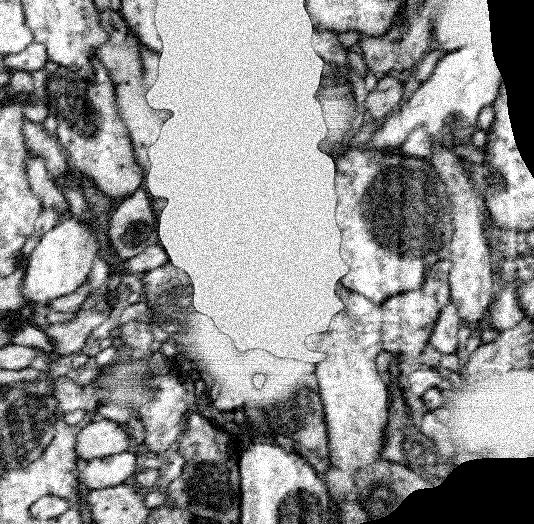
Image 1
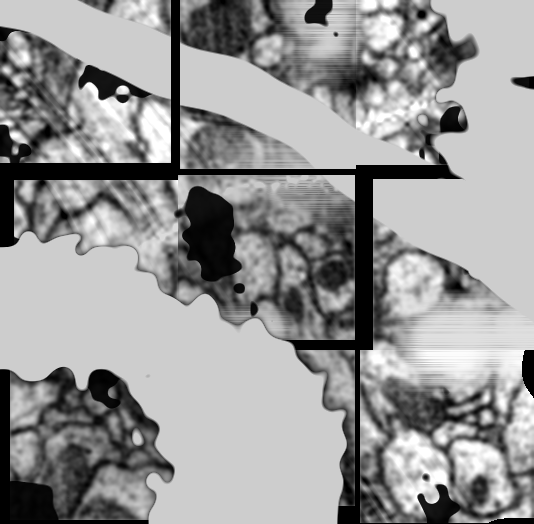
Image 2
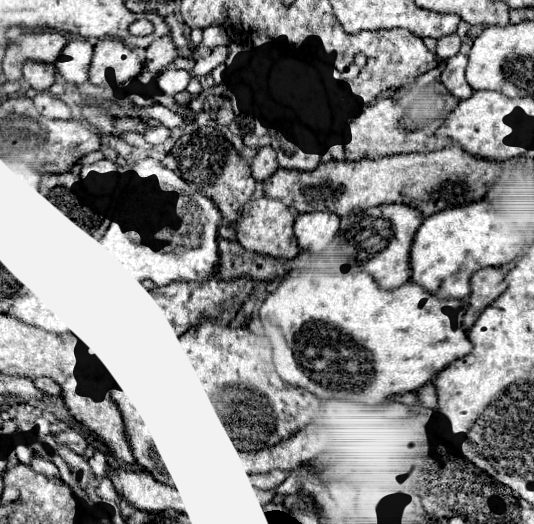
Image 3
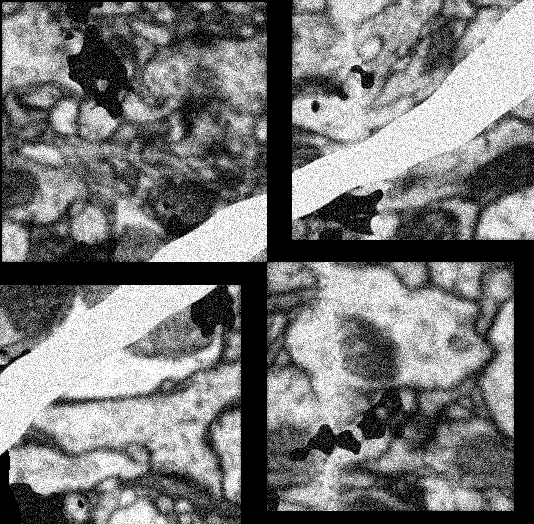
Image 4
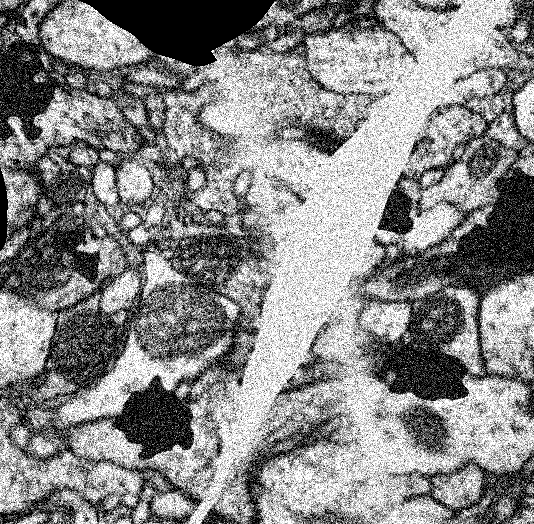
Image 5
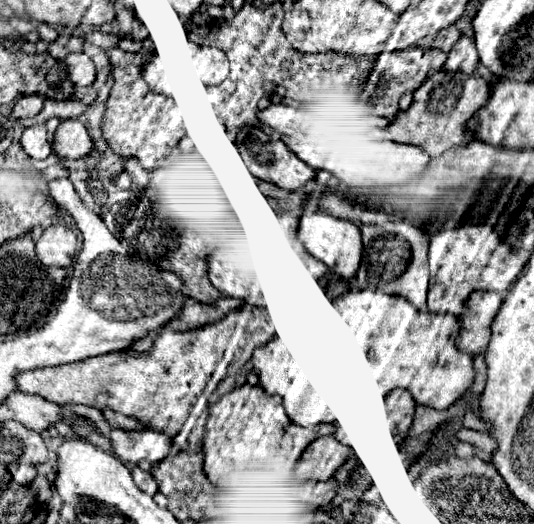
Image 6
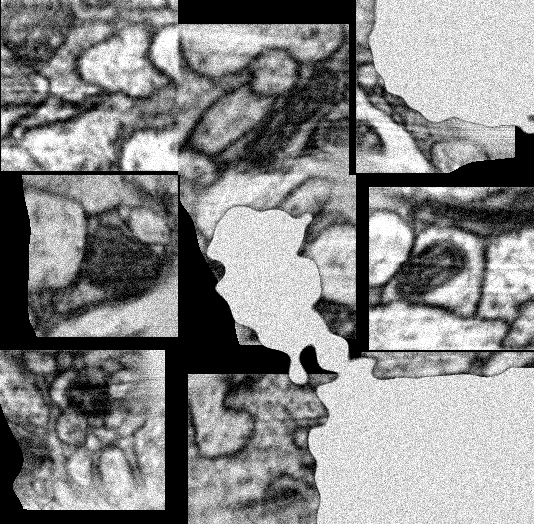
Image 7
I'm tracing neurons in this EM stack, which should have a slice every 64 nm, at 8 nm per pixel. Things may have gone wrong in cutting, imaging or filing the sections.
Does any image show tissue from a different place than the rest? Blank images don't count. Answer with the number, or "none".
none

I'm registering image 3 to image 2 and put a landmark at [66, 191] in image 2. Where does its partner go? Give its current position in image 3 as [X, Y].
[98, 426]

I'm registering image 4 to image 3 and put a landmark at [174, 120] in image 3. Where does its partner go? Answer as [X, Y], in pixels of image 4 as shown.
[149, 174]

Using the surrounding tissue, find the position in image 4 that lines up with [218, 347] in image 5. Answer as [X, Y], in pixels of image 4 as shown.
[204, 351]

